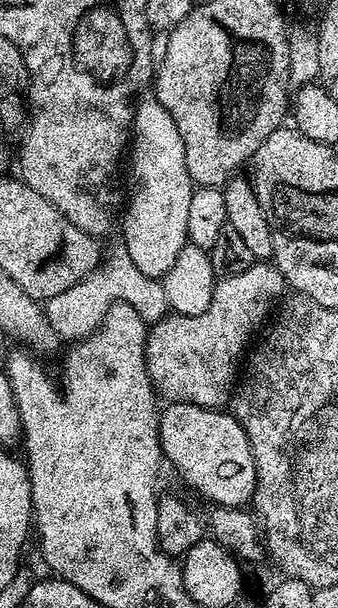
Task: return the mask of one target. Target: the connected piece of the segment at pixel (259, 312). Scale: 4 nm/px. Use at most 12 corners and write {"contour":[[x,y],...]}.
{"contour":[[270,262],[221,277],[208,308],[146,333],[154,390],[221,409],[283,299]]}

